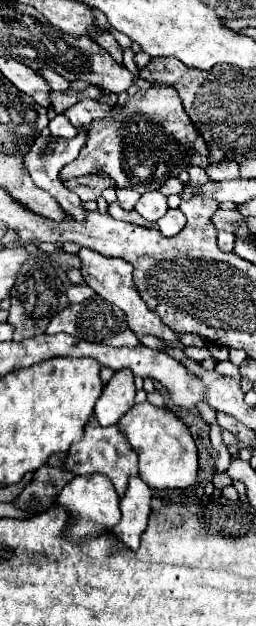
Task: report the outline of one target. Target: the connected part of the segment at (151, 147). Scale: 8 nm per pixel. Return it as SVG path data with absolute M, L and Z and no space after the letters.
M152 86L142 90L142 98L130 98L126 102L126 116L114 114L110 120L94 120L88 128L84 150L74 162L62 168L60 178L106 172L116 180L116 186L146 194L158 190L168 178L178 176L190 166L190 162L206 170L210 166L208 144L184 112L178 92L174 88Z

